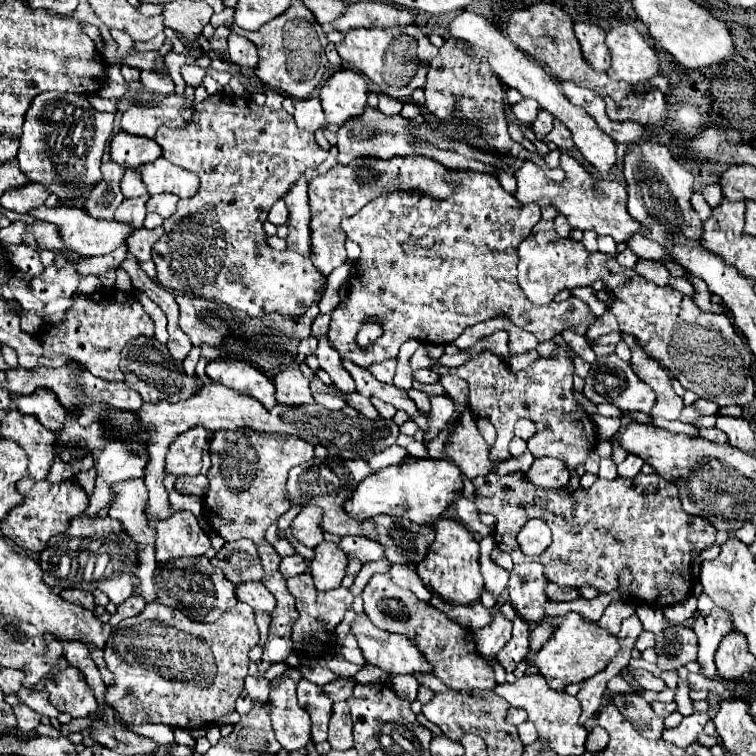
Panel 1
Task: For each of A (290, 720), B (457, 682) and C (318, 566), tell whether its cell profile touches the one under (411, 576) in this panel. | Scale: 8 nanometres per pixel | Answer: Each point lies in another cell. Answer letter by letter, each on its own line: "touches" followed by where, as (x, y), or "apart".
A: apart
B: touches (406, 588)
C: apart

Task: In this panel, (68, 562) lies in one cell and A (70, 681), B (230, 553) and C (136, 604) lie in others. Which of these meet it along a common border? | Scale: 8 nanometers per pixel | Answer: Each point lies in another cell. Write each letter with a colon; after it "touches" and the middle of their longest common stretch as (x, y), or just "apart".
A: apart
B: apart
C: touches (124, 600)

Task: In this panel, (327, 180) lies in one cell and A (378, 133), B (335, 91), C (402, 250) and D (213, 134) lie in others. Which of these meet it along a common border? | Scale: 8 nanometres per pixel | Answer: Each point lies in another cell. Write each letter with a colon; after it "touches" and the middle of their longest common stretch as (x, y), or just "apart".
A: touches (374, 157)
B: apart
C: touches (404, 190)
D: touches (316, 268)

